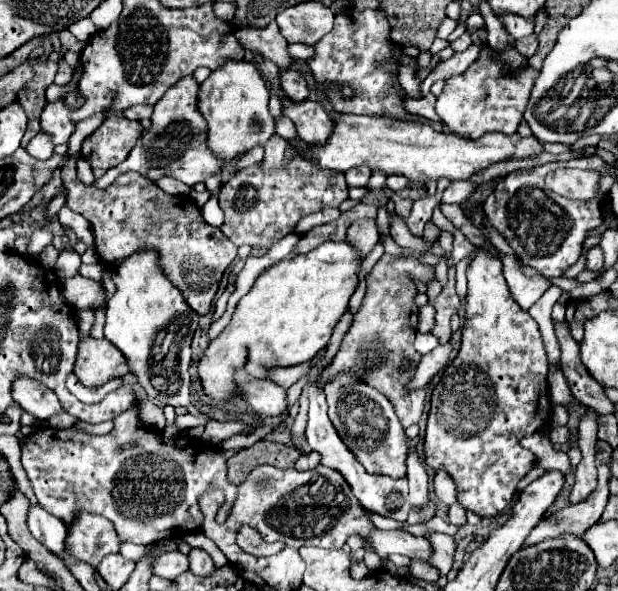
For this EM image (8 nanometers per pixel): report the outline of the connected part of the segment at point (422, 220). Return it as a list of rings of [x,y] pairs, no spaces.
[[[447,178],[440,179],[434,196],[426,196],[426,198],[420,198],[420,200],[414,202],[414,206],[410,210],[410,216],[406,220],[406,224],[408,224],[408,228],[414,236],[422,236],[424,224],[432,218],[432,210],[434,210],[434,206],[441,203],[443,192],[450,182]]]

